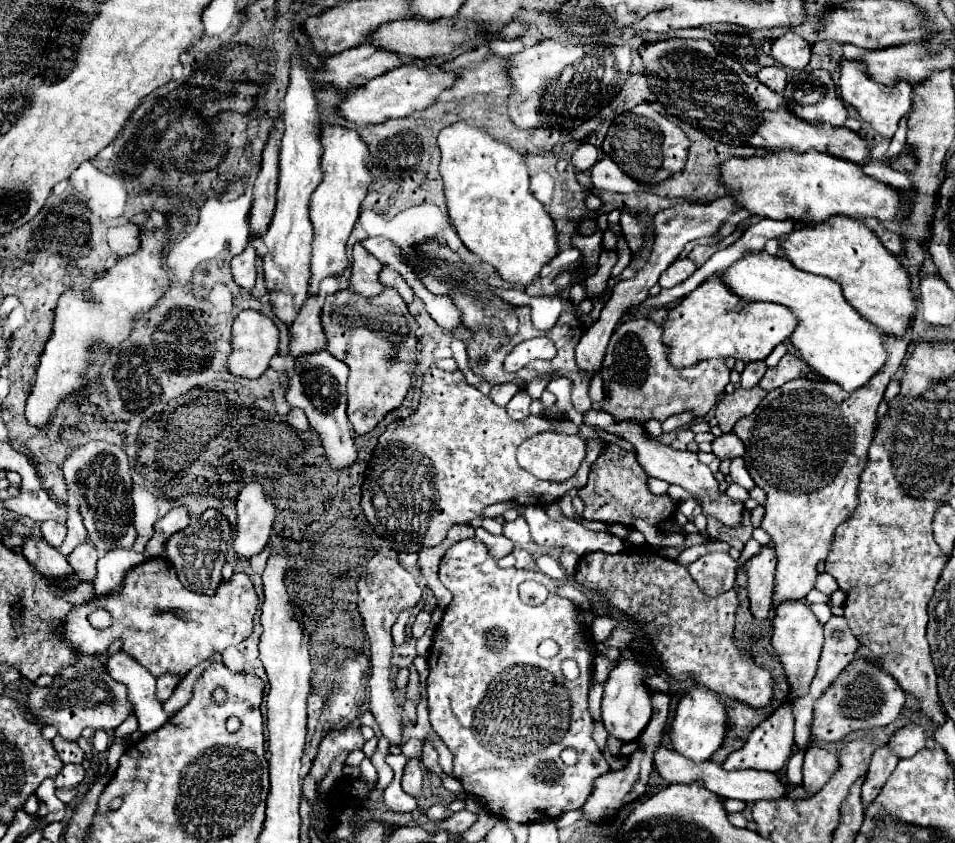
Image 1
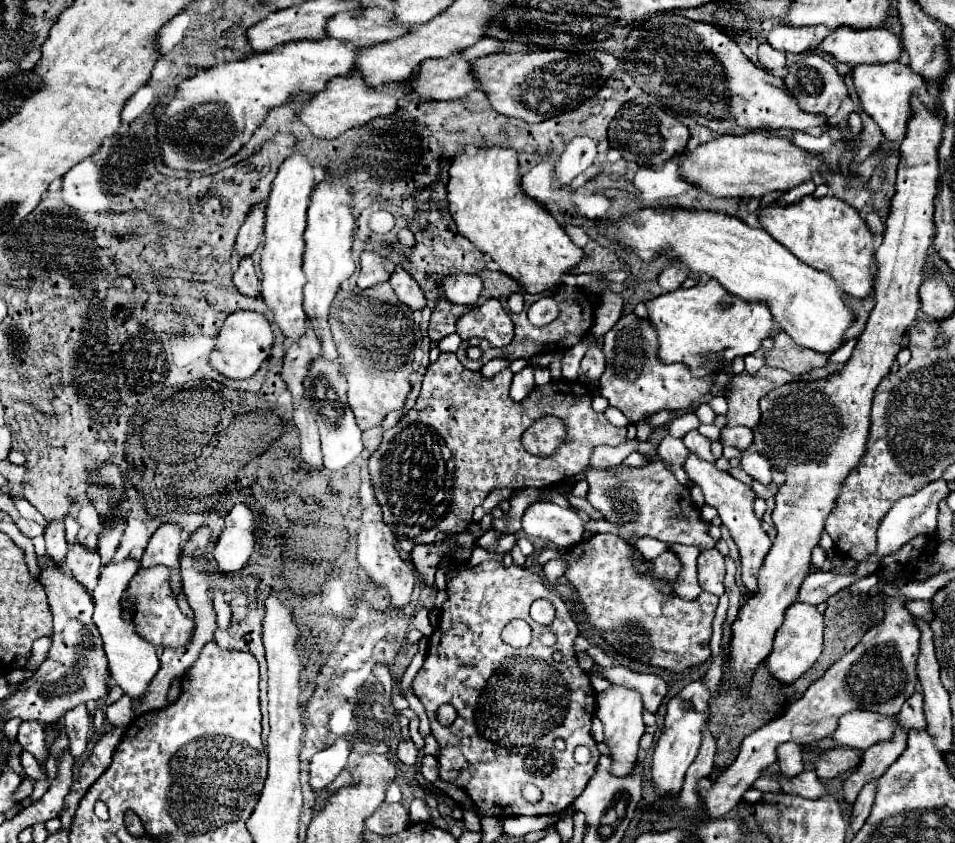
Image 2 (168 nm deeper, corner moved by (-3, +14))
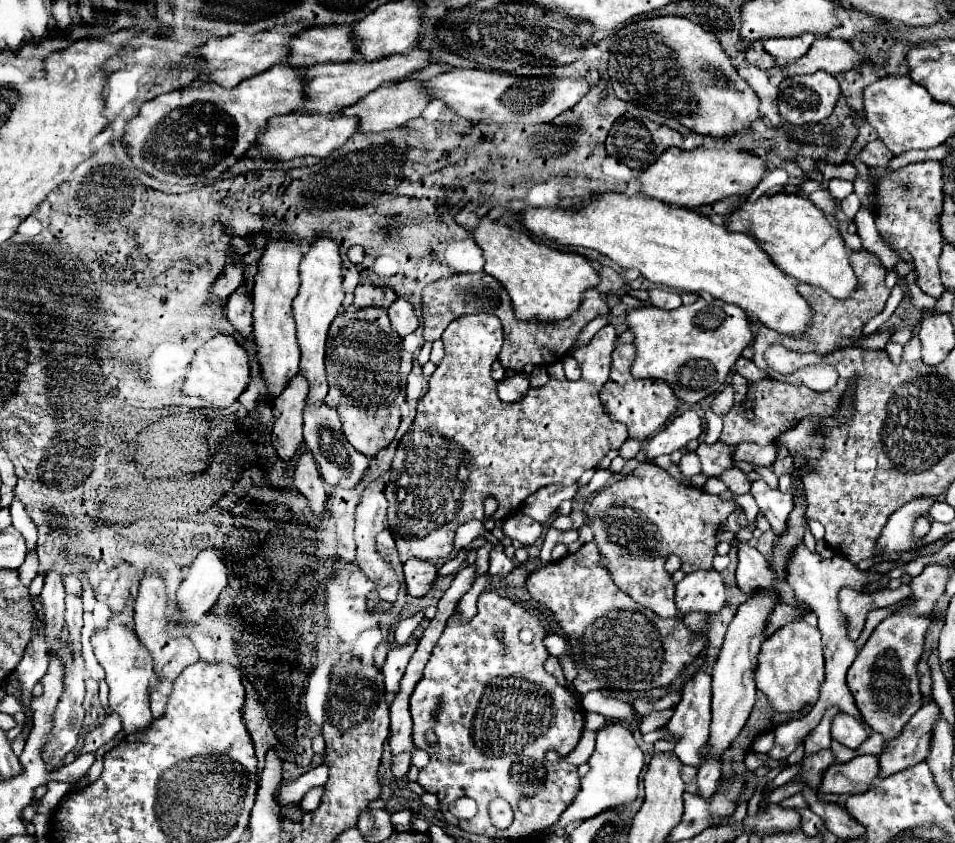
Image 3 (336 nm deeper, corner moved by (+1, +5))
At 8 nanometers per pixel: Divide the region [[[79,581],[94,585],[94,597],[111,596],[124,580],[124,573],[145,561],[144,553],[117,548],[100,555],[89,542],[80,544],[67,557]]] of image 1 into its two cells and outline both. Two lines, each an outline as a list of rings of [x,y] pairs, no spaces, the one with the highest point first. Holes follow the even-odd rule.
[[[85,542],[71,552],[71,555],[67,557],[67,561],[73,568],[73,573],[79,577],[79,581],[94,585],[99,557],[100,553],[94,545]]]
[[[117,548],[100,555],[96,565],[94,597],[111,596],[124,580],[124,573],[145,561],[144,553]]]

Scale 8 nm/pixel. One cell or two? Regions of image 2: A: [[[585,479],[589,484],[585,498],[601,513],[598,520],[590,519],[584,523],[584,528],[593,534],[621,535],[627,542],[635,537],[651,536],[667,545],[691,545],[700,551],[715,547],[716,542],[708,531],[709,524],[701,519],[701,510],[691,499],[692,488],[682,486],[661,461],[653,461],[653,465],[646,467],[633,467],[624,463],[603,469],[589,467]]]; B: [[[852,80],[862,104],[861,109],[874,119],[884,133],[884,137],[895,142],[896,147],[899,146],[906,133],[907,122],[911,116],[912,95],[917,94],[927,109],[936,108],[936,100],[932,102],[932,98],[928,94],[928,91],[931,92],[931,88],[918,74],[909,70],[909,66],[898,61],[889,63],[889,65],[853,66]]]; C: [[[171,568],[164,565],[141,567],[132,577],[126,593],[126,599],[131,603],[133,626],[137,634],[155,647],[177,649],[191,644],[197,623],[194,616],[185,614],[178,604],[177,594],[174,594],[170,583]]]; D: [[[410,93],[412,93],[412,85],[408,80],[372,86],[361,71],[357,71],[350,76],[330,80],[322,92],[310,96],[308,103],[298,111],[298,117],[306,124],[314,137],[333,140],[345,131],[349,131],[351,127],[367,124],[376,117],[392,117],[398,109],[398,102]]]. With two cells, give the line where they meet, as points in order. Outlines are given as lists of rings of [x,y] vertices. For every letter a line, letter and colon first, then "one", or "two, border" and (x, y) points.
A: two, border (601, 517), (603, 516), (611, 522), (614, 521), (618, 525), (620, 534)
B: one
C: one
D: one

